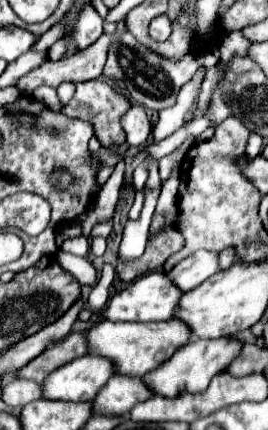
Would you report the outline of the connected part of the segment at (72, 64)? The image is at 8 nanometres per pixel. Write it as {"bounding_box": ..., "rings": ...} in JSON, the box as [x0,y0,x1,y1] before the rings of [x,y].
{"bounding_box":[18,19,128,95],"rings":[[[124,19],[116,23],[116,33],[112,35],[102,35],[94,45],[80,49],[72,53],[70,57],[58,59],[58,61],[46,61],[32,73],[20,77],[18,89],[24,95],[32,95],[32,91],[40,85],[50,85],[58,87],[64,81],[90,81],[102,77],[104,71],[104,61],[108,57],[108,45],[114,41],[114,37],[120,37],[120,33],[126,33],[128,29],[124,27]]]}

